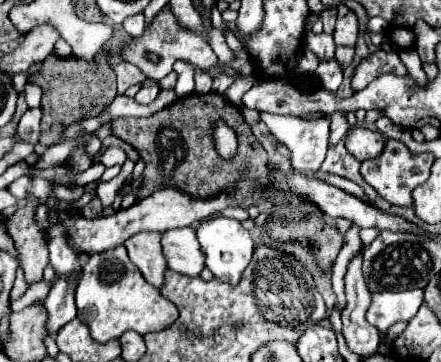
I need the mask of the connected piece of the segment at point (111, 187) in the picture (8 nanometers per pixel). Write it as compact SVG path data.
M126 160L117 176L109 181L98 184L96 192L104 207L108 206L106 204L111 204L114 202L119 186L121 186L125 179L132 173L134 166L135 163L130 160Z

